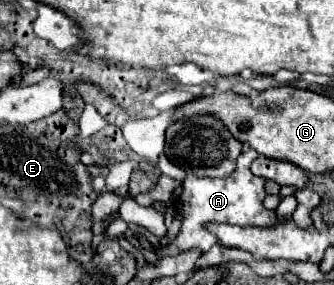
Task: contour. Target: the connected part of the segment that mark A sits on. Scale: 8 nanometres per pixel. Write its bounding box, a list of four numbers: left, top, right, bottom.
[152,148,277,257]

